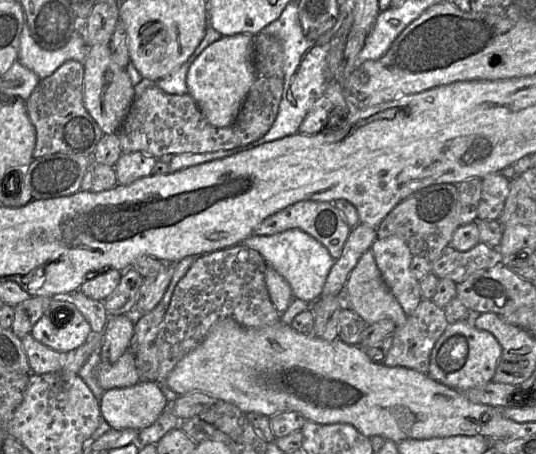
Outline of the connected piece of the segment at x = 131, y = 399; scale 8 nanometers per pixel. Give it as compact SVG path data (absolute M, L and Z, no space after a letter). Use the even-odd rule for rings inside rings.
M157 381L106 390L99 400L100 413L112 429L142 430L152 425L167 408L168 401Z

